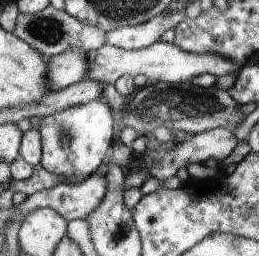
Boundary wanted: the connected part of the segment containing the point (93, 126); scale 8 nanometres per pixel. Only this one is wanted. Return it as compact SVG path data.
M103 99L86 101L36 120L41 135L41 162L46 171L61 176L66 184L79 184L92 174L113 146L117 126L116 113Z

